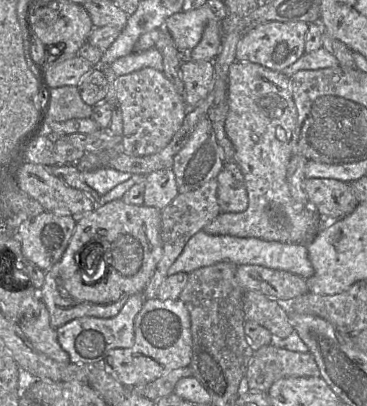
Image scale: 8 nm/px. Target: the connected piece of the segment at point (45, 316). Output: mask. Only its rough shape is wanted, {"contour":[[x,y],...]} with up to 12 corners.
{"contour":[[42,300],[38,316],[18,326],[38,351],[70,362]]}

